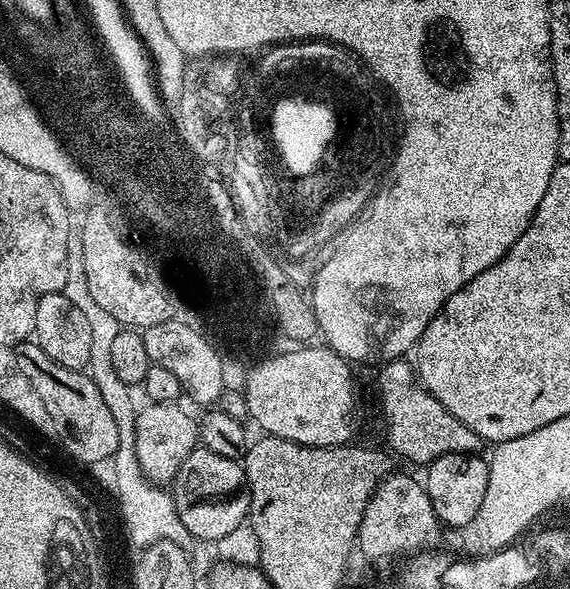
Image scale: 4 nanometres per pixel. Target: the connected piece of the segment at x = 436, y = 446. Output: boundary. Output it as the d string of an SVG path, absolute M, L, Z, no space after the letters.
M406 359L388 360L379 370L379 408L383 411L383 424L387 427L386 447L396 457L399 455L411 464L426 466L445 454L480 451L479 436L469 430L465 422L453 418L437 398L427 393L417 379L416 369Z

